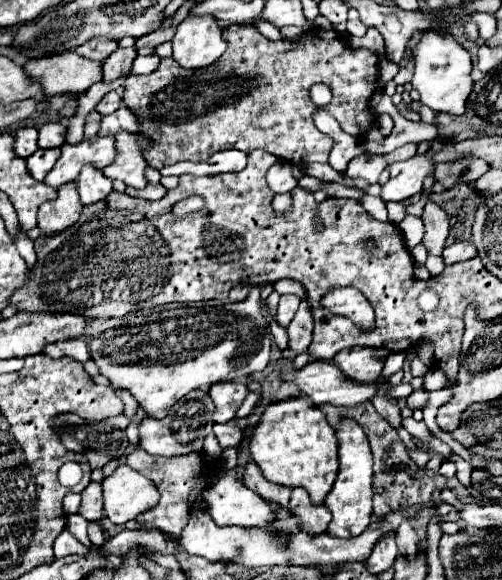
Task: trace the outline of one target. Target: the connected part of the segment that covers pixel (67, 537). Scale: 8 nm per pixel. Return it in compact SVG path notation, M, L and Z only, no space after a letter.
M63 529L63 533L59 533L57 539L55 539L55 557L65 557L65 555L73 555L73 553L85 555L87 551L89 551L89 549L87 549L83 543L79 543L79 541L69 533L69 529Z

